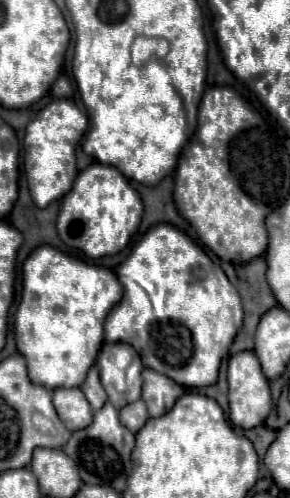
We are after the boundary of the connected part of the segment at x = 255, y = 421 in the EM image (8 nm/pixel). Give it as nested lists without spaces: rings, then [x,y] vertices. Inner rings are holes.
[[[253,352],[233,354],[229,358],[227,382],[229,382],[229,418],[231,418],[231,422],[245,430],[261,426],[271,410],[271,392],[269,392],[267,378],[263,384],[263,372],[261,372],[261,364],[257,362],[257,356]]]

